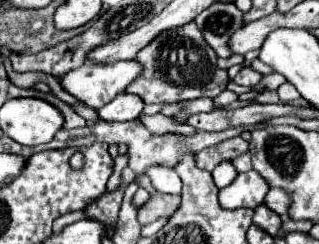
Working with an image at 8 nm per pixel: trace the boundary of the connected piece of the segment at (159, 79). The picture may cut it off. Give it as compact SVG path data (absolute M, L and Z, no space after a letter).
M194 23L164 31L146 45L136 59L144 65L144 73L126 91L140 95L144 103L178 103L196 97L216 97L230 81L228 73L216 67L214 49L202 39Z

